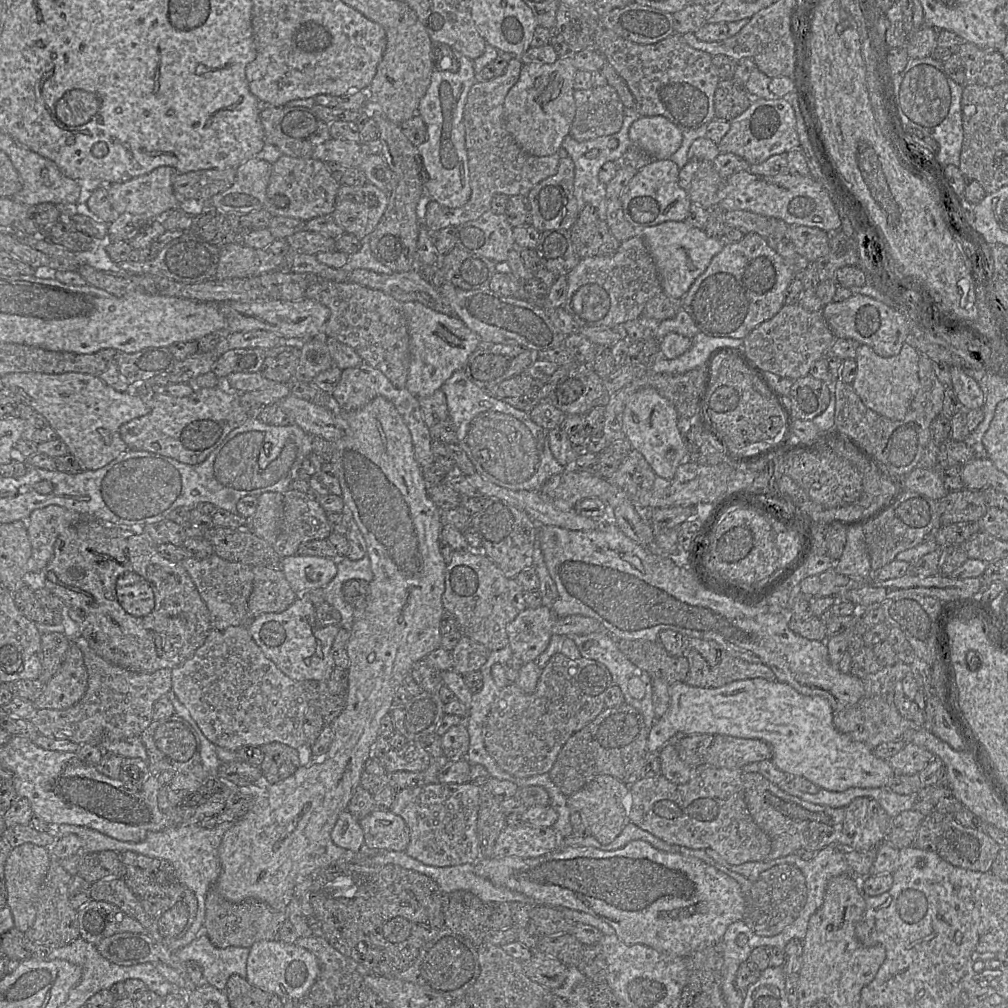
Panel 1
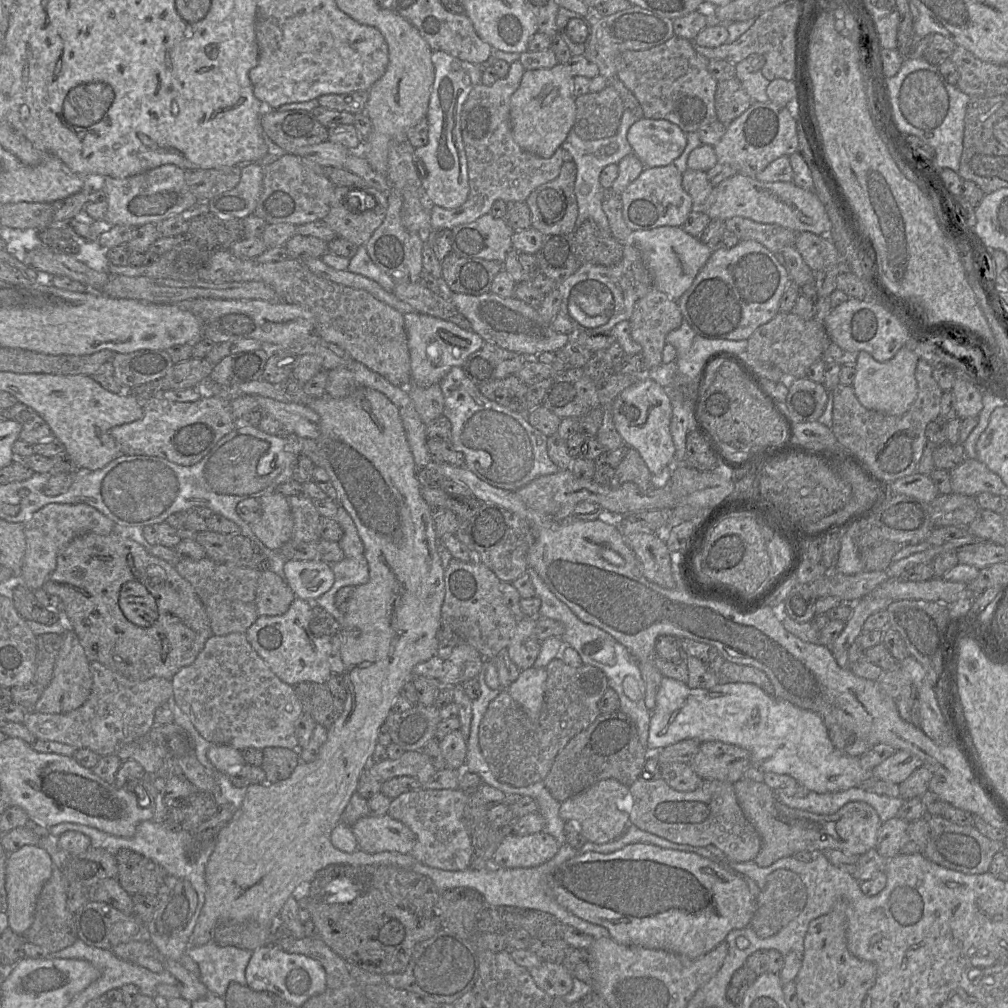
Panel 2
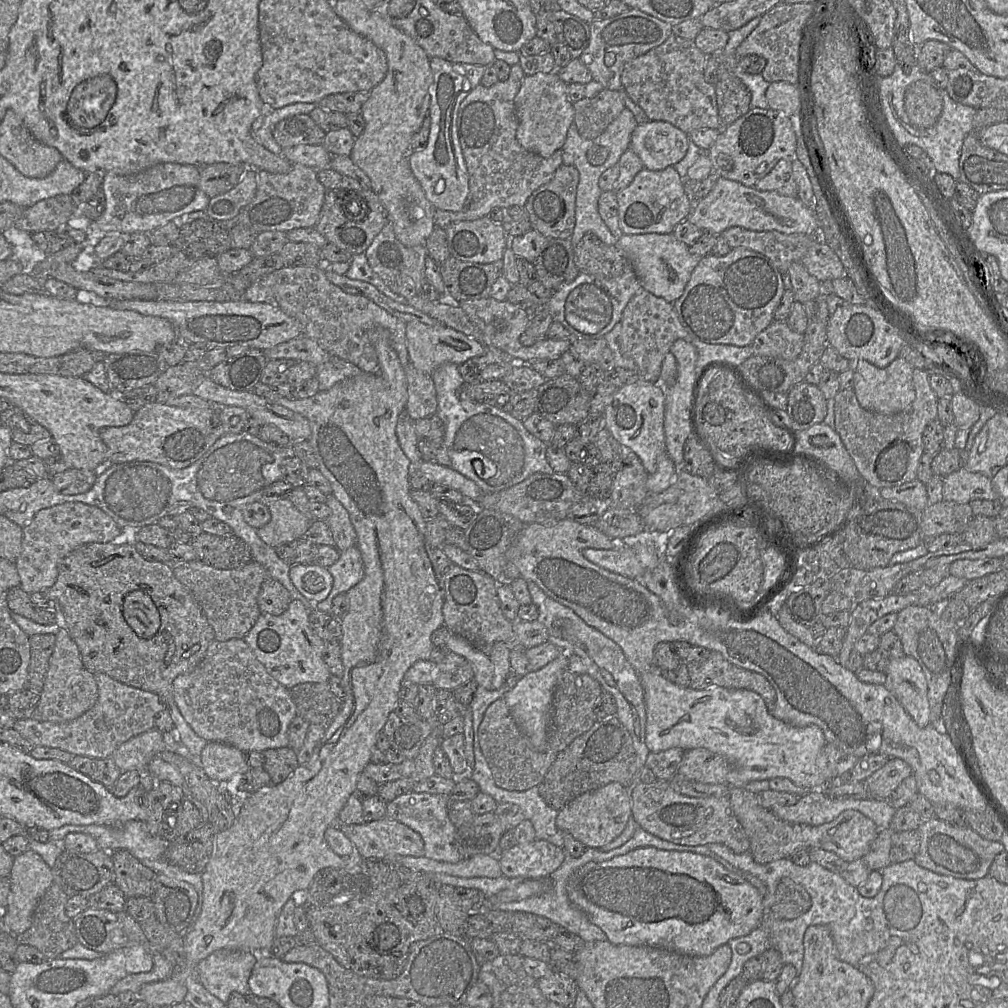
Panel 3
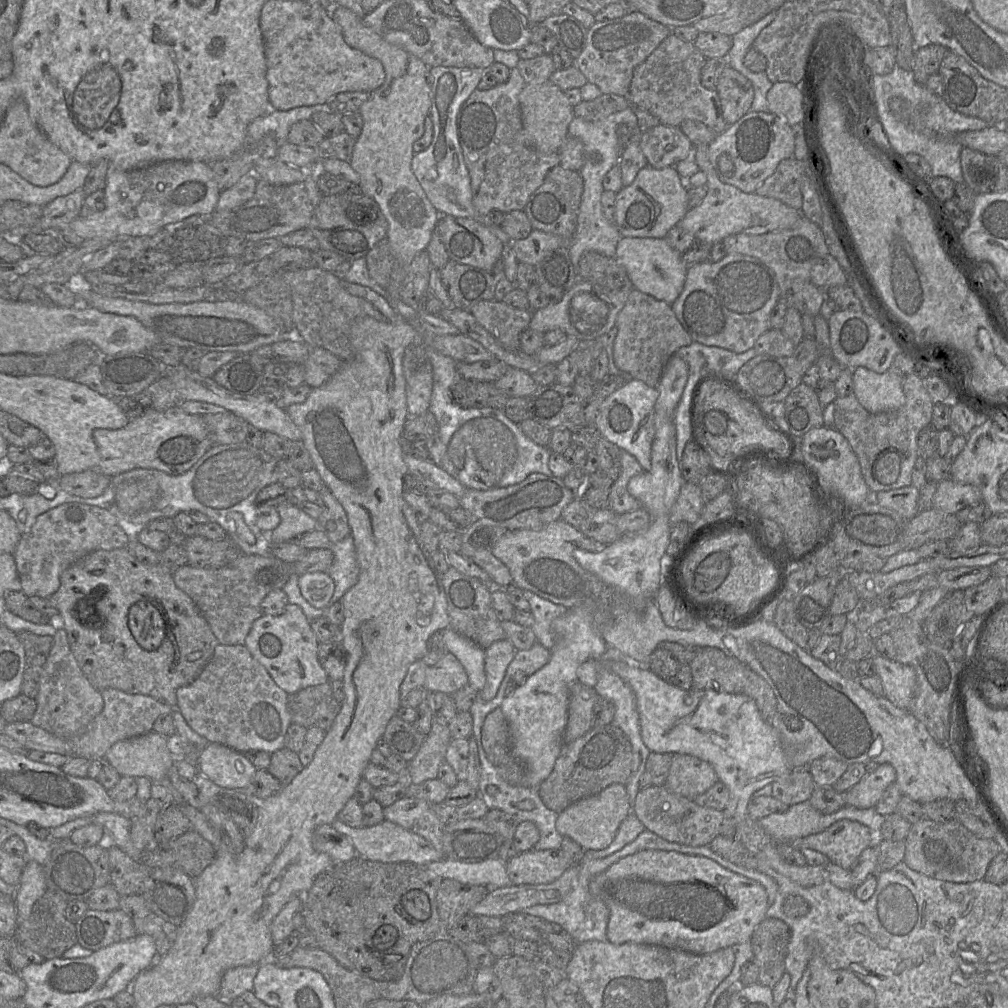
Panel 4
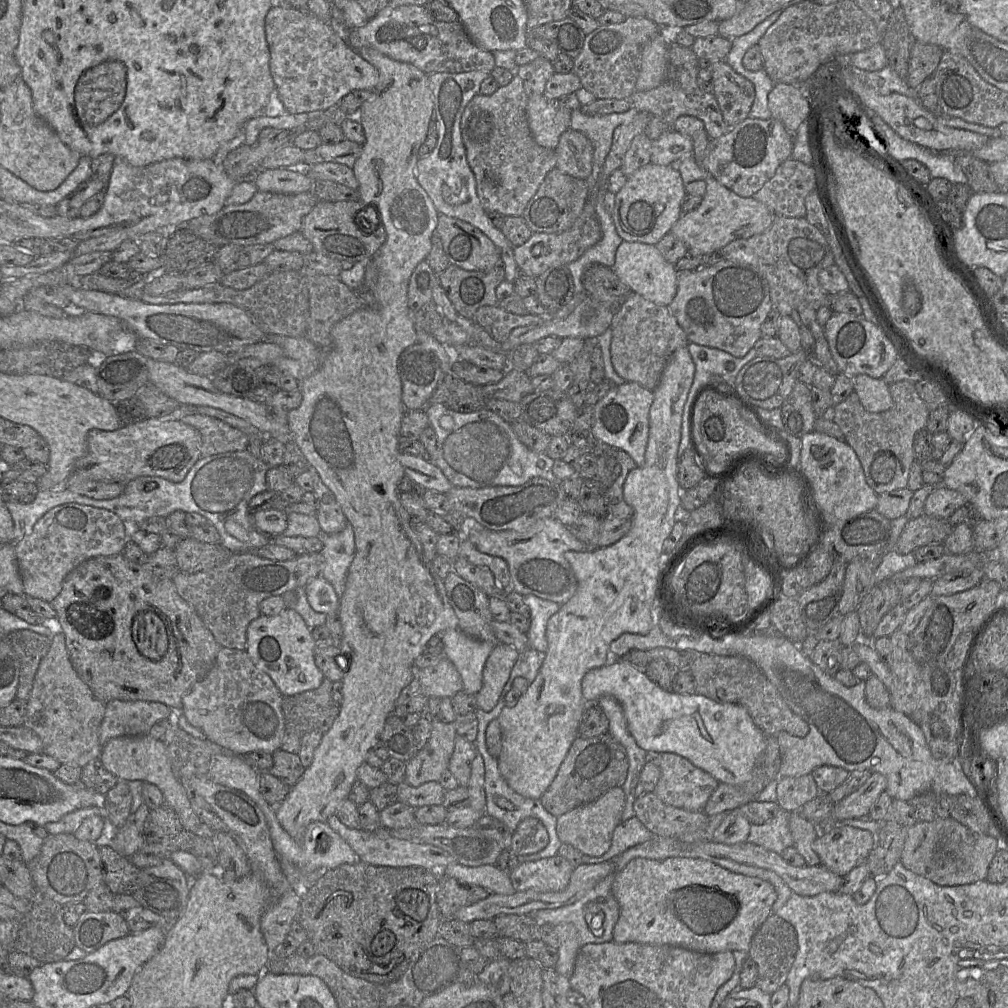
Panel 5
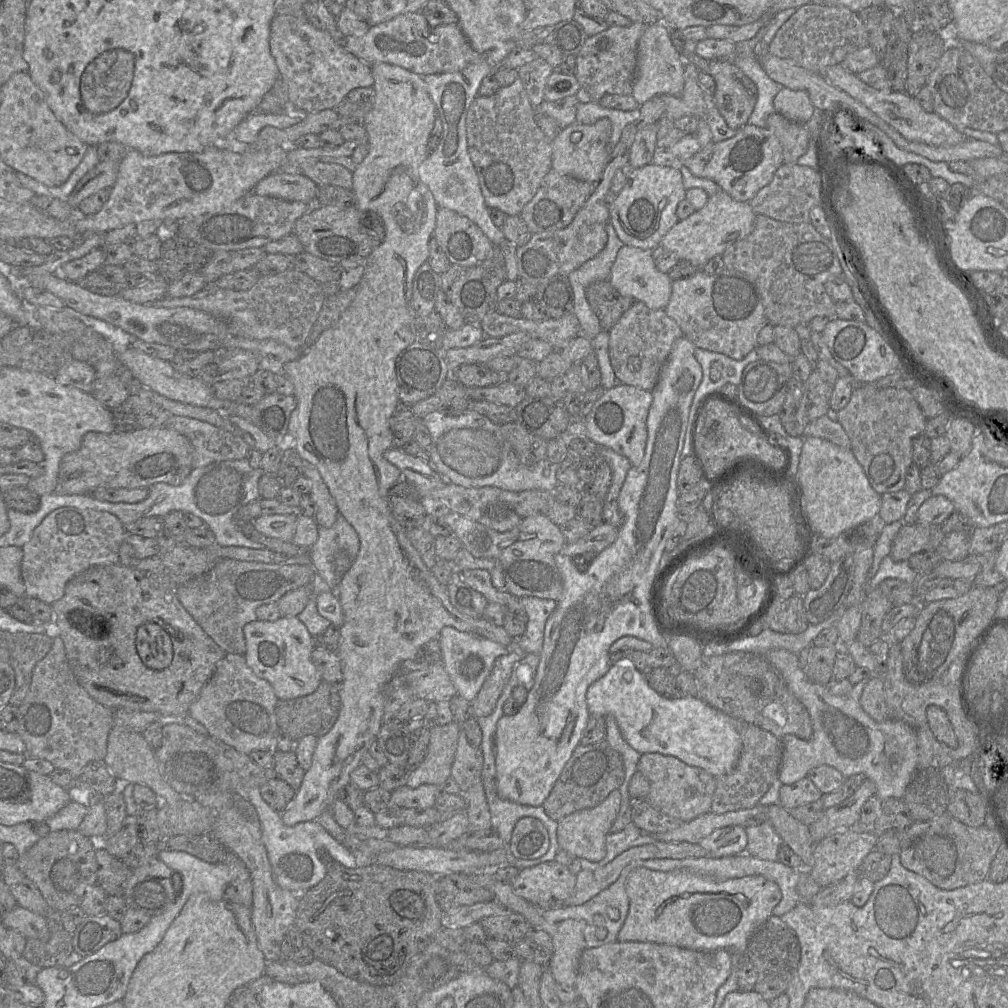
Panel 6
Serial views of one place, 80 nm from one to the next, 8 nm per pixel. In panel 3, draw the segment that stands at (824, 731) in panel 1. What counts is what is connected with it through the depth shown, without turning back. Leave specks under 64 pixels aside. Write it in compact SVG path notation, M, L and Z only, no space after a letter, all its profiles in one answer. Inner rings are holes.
M652 669L640 675L646 709L645 743L650 752L670 748L689 751L706 748L725 757L731 765L727 775L729 787L746 787L752 781L787 778L808 791L822 790L830 782L821 774L817 758L826 745L822 730L817 725L791 726L776 719L768 711L762 697L750 690L728 689L711 686L694 690L677 686L663 677L662 672Z

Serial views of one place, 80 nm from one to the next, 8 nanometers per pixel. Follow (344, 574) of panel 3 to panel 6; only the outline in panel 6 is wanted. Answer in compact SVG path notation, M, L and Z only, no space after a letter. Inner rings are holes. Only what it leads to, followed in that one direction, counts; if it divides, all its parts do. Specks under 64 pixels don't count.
M338 513L332 527L319 526L317 542L309 552L300 556L289 557L286 564L311 564L319 575L335 591L340 578L335 570L335 557L338 551L345 551L355 560L360 549L359 537L354 528Z

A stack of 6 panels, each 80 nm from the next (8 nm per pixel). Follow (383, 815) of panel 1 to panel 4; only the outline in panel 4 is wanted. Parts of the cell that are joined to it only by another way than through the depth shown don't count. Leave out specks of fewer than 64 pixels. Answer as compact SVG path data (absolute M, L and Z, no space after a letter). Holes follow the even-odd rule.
M336 818L331 826L350 839L357 851L357 857L363 859L384 863L411 862L417 865L427 865L431 862L440 861L445 857L444 853L438 852L422 836L388 820L374 826L350 827Z

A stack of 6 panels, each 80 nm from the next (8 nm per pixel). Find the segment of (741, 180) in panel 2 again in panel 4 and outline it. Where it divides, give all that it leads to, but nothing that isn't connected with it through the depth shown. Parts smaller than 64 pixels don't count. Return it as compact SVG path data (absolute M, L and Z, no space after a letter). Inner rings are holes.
M708 145L694 146L696 146L696 164L706 174L707 194L698 206L687 211L677 225L690 232L697 241L713 245L733 234L758 235L789 229L799 220L801 211L777 199L759 196L755 192L745 193L733 185L722 182L708 160Z

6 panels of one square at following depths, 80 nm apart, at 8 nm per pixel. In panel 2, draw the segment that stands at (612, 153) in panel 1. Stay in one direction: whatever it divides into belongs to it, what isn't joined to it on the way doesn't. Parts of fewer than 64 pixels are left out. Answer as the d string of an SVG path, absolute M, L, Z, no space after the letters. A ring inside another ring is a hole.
M625 108L621 118L620 126L614 136L599 140L585 141L581 139L572 129L567 135L566 140L562 143L561 147L571 154L577 167L575 195L578 203L578 216L575 230L585 220L591 219L603 232L606 234L611 234L607 216L602 209L602 202L606 196L606 191L609 190L606 190L600 184L600 173L609 164L618 164L625 156L633 153L632 147L627 140L627 133L629 128L637 120L639 119L629 109ZM611 143L616 143L618 145L618 149L615 153L606 155L604 147Z

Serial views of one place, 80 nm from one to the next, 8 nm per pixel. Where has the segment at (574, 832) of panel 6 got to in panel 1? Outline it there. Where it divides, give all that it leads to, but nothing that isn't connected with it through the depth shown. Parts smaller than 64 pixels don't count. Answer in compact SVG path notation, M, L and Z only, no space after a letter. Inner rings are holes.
M599 775L589 781L581 790L567 798L572 813L580 814L589 835L601 844L613 842L629 822L629 786L610 775Z

